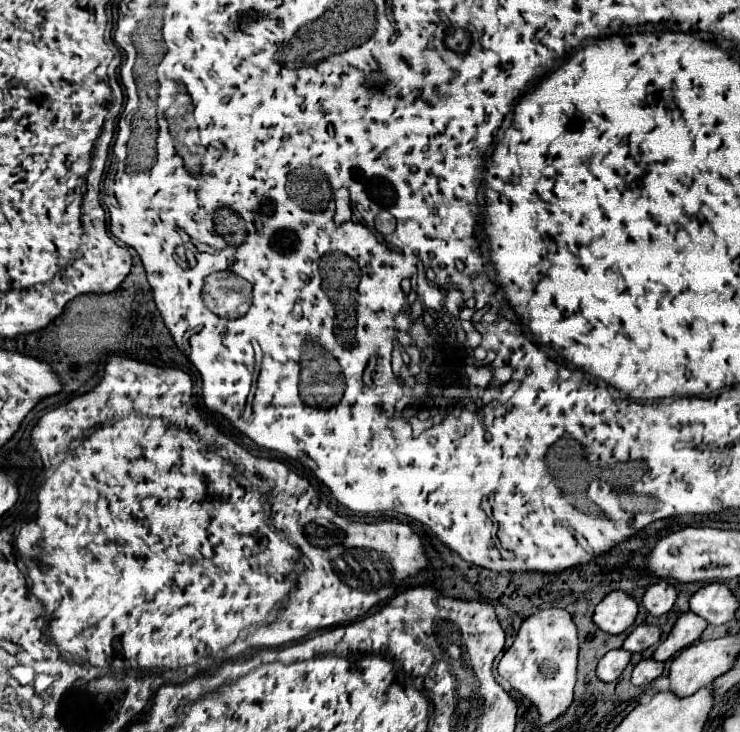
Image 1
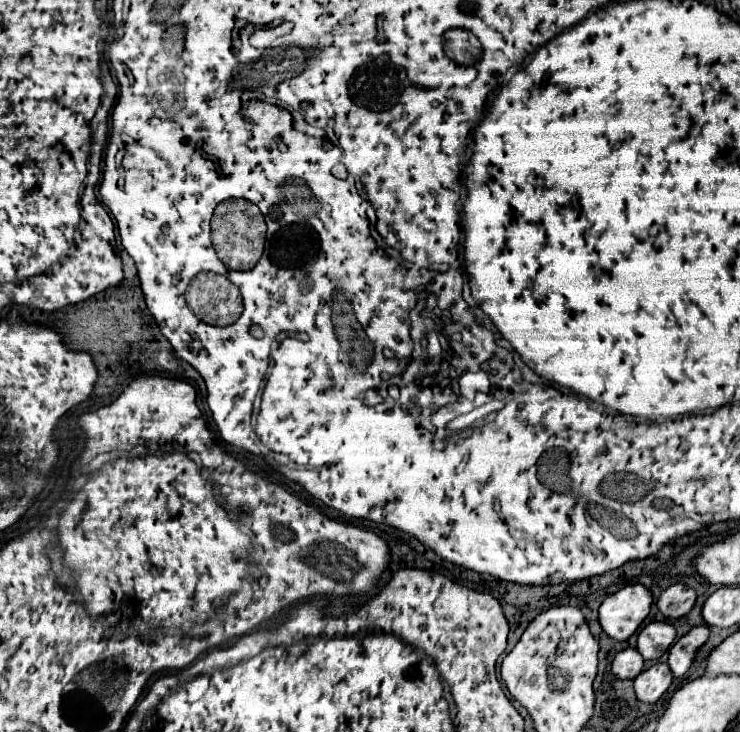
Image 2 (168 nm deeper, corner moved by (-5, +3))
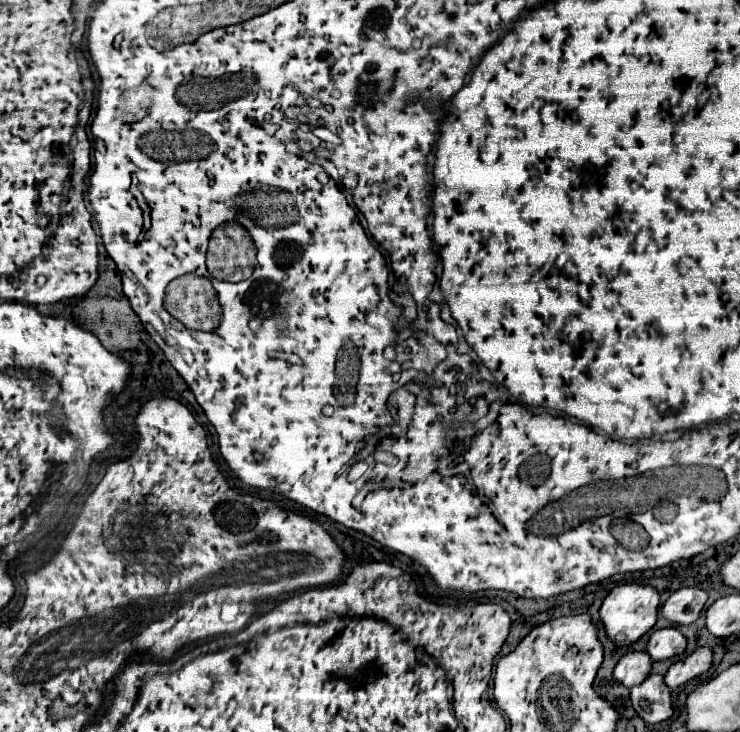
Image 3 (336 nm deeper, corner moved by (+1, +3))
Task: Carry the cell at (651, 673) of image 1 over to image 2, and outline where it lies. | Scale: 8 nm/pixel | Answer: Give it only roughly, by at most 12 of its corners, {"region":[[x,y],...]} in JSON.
{"region":[[657,662],[635,678],[635,696],[655,704],[671,686],[667,664]]}

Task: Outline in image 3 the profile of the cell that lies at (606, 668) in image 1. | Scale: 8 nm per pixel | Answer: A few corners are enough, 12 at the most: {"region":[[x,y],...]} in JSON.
{"region":[[627,652],[613,678],[631,688],[651,672],[647,652]]}

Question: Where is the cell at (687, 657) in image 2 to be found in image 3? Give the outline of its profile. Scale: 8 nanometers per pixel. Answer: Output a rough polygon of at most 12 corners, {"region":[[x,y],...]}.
{"region":[[699,646],[669,666],[665,684],[681,686],[705,674],[713,662],[711,648]]}

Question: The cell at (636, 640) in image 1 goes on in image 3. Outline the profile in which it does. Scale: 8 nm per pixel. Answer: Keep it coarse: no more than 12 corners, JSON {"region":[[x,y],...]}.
{"region":[[677,628],[655,630],[647,640],[651,660],[681,654],[687,646]]}

